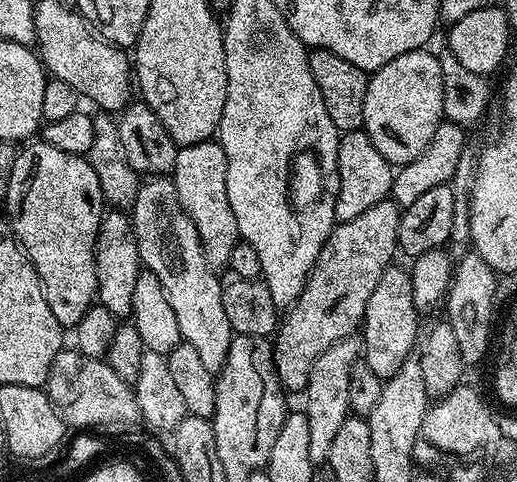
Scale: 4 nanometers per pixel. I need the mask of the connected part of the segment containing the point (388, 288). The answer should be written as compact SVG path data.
M399 265L386 268L382 273L382 281L378 281L378 285L374 285L374 293L370 293L370 301L366 301L366 313L362 324L362 335L364 331L362 361L370 369L374 369L374 373L378 373L380 379L385 380L394 377L394 373L398 373L398 369L402 369L402 365L408 359L413 358L414 352L418 347L418 340L422 335L420 319L422 319L421 312L417 311L414 305L411 274L405 268L403 271Z

